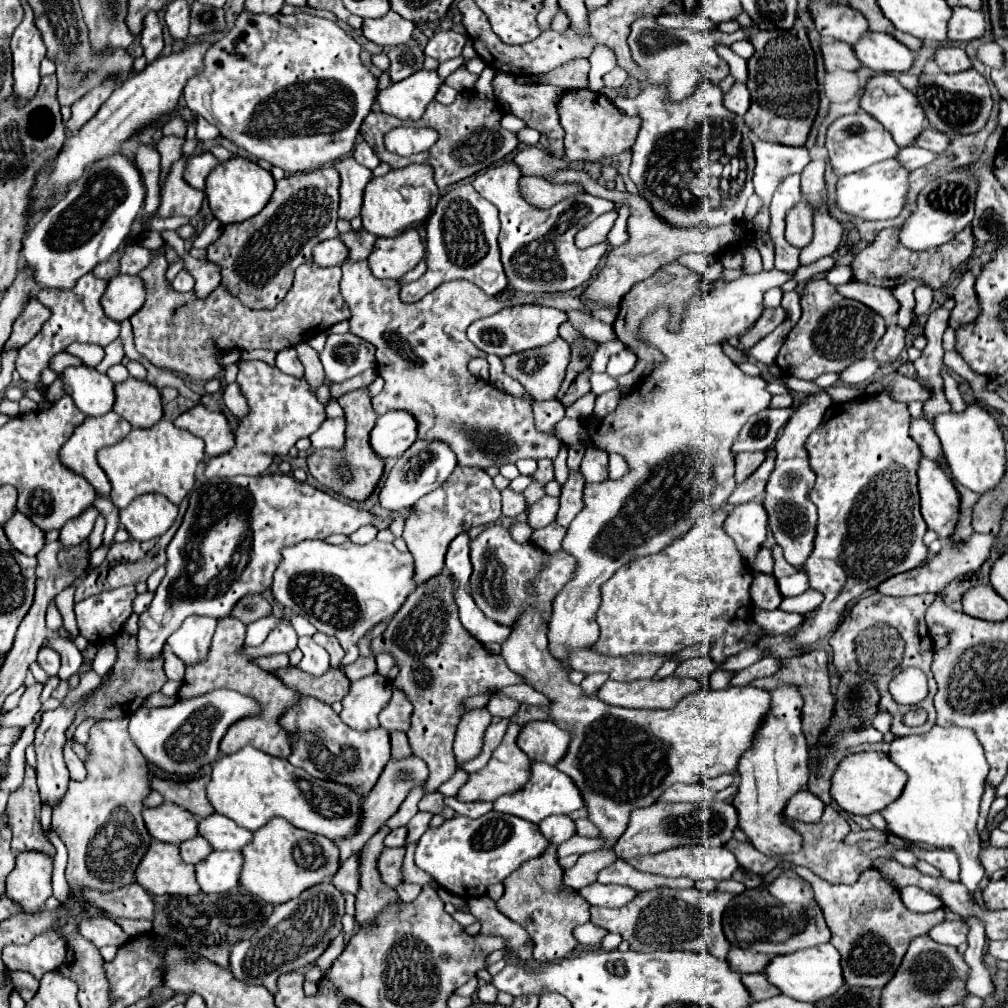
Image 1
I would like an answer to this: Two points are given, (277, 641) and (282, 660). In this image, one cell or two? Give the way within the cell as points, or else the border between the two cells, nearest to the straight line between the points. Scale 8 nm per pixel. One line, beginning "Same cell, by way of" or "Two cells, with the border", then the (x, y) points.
Two cells, with the border (255, 659), (259, 657), (271, 656), (274, 654), (288, 654)

